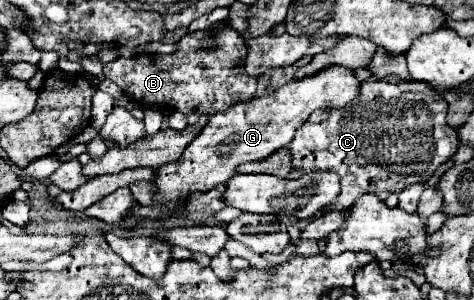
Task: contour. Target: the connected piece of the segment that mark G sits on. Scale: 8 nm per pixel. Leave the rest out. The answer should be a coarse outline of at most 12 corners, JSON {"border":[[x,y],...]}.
{"border":[[328,66],[208,118],[178,162],[156,170],[166,218],[190,192],[232,178],[294,140],[312,112],[358,94],[352,68]]}

